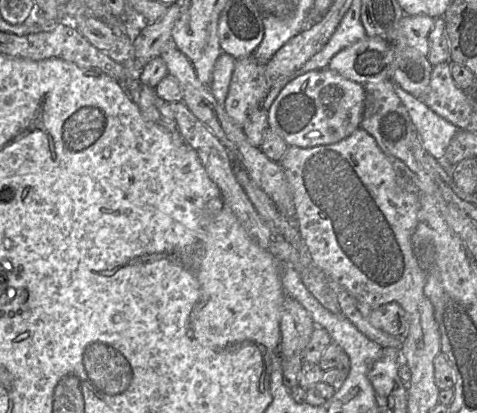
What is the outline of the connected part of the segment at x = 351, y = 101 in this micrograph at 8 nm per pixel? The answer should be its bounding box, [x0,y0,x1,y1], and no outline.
[268,70,366,148]

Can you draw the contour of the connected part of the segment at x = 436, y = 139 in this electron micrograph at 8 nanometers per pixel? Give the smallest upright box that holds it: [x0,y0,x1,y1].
[394,86,459,174]

